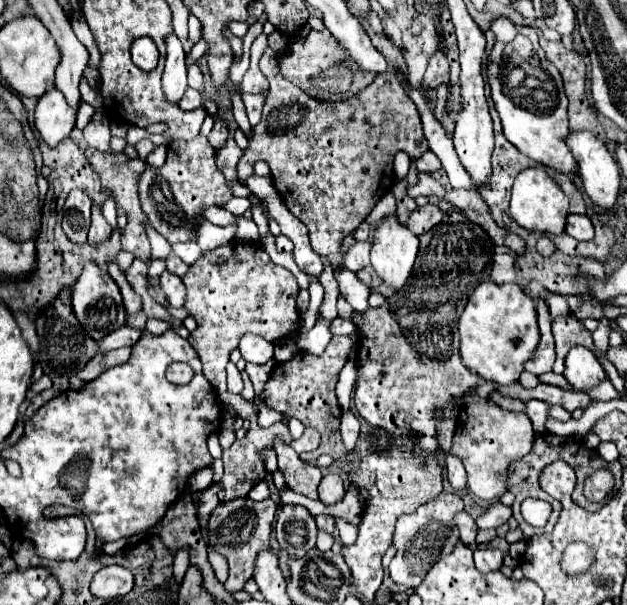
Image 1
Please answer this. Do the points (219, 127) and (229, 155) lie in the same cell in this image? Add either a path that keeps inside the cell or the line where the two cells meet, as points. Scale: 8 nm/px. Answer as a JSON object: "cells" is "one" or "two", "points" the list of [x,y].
{"cells":"two","points":[[215,151],[221,150],[225,146],[225,143],[228,141],[228,138],[231,135]]}

